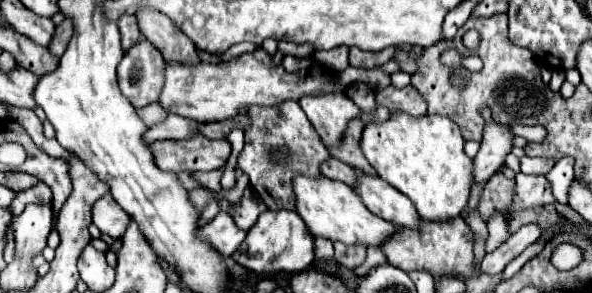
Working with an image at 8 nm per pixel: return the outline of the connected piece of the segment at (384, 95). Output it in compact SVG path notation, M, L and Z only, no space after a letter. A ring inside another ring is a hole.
M391 85L385 89L375 91L377 105L383 105L389 109L389 113L409 113L413 117L423 117L427 103L423 103L423 97L411 87L393 89Z

